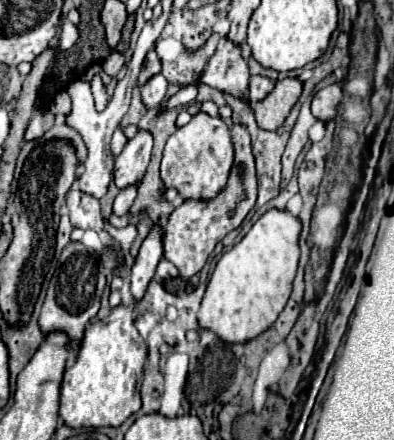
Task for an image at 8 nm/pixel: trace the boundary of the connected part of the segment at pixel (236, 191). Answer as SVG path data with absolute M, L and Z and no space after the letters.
M234 124L232 126L232 144L236 150L234 166L230 170L230 178L226 184L226 190L218 194L218 198L210 202L194 200L194 202L182 202L172 212L168 226L166 226L166 240L164 240L164 258L168 258L178 270L184 280L198 274L202 266L206 264L210 252L214 246L234 228L242 224L246 214L256 202L256 170L254 170L254 156L250 148L250 134L244 126Z

